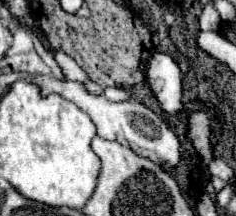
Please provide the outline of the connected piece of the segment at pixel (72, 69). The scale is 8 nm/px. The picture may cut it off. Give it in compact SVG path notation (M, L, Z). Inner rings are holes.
M53 51L53 57L55 57L55 61L61 65L63 73L65 73L71 81L81 83L91 95L103 95L103 89L101 89L97 83L93 83L93 81L87 77L87 73L85 73L69 55L65 55L63 51Z

